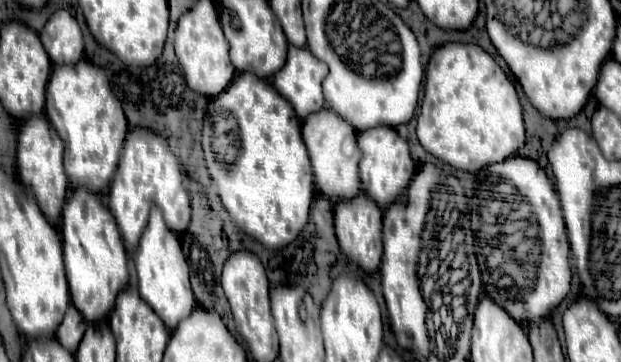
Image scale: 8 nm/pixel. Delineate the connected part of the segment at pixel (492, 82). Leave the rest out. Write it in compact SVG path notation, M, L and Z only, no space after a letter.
M447 43L439 47L425 71L425 95L421 103L421 113L417 117L417 139L425 151L453 169L467 173L477 173L485 165L501 163L507 157L517 155L525 143L523 113L517 99L517 91L509 77L499 69L493 57L473 43Z

